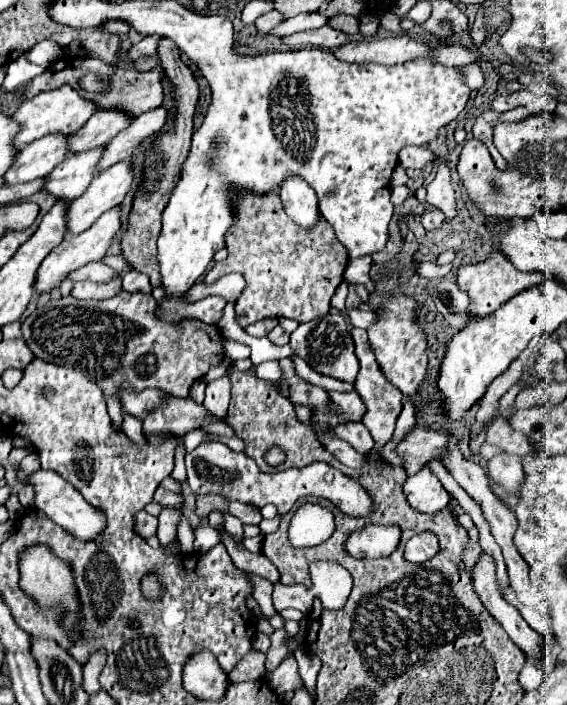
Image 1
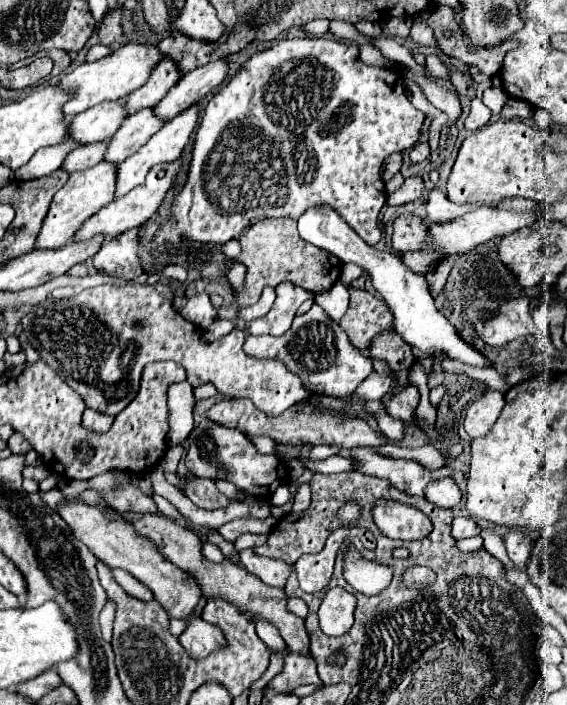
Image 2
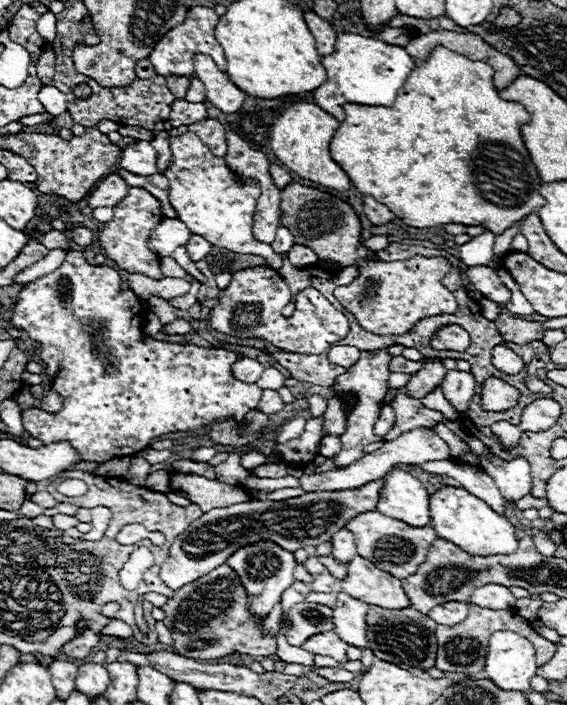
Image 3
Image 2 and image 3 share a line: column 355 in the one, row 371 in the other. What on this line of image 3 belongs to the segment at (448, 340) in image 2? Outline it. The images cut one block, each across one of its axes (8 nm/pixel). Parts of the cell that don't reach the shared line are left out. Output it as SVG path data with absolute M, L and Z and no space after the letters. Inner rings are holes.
M242 358L232 364L234 378L238 378L240 382L246 382L246 384L254 384L262 376L262 372L264 372L262 364L252 358Z

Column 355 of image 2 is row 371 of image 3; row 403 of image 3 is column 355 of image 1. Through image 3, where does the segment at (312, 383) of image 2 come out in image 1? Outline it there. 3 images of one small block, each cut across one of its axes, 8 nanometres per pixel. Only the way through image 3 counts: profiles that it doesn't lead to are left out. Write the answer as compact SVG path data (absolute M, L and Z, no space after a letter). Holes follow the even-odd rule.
M328 312L324 318L314 318L312 322L300 324L292 334L290 334L290 346L292 350L312 366L312 370L332 376L336 380L354 384L356 374L358 374L358 358L354 354L354 342L348 330L348 324L342 314L332 314Z

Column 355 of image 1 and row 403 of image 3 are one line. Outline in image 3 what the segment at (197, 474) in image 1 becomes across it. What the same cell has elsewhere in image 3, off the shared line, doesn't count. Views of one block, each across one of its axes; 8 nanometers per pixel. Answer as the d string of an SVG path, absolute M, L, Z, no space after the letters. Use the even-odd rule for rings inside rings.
M488 378L482 384L482 410L510 410L518 404L520 392L498 378Z

